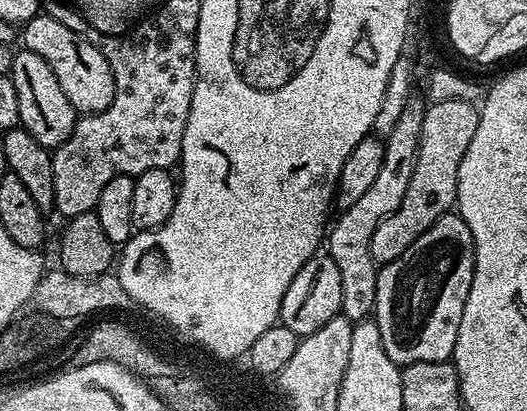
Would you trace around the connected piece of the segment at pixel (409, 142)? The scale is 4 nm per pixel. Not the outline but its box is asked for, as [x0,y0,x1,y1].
[326,100,425,323]

